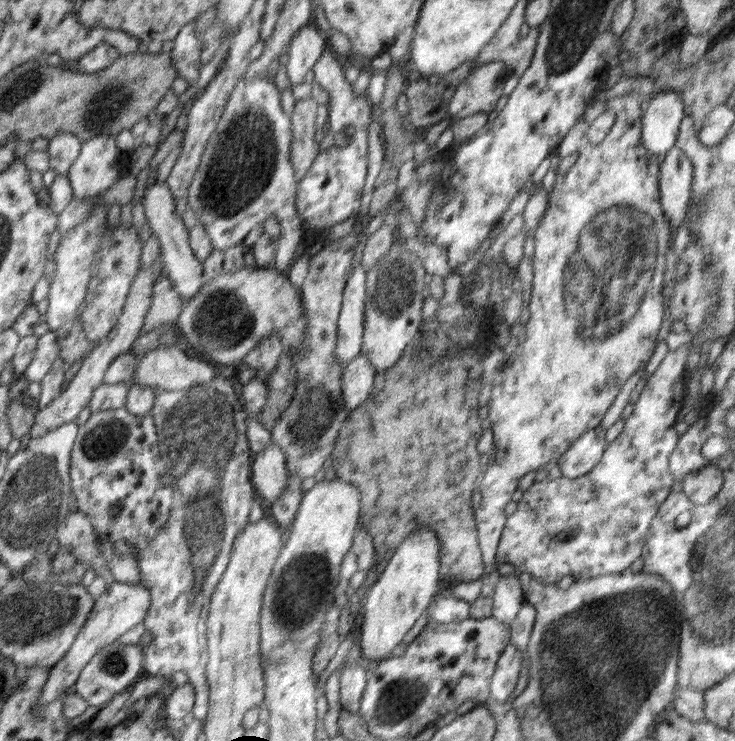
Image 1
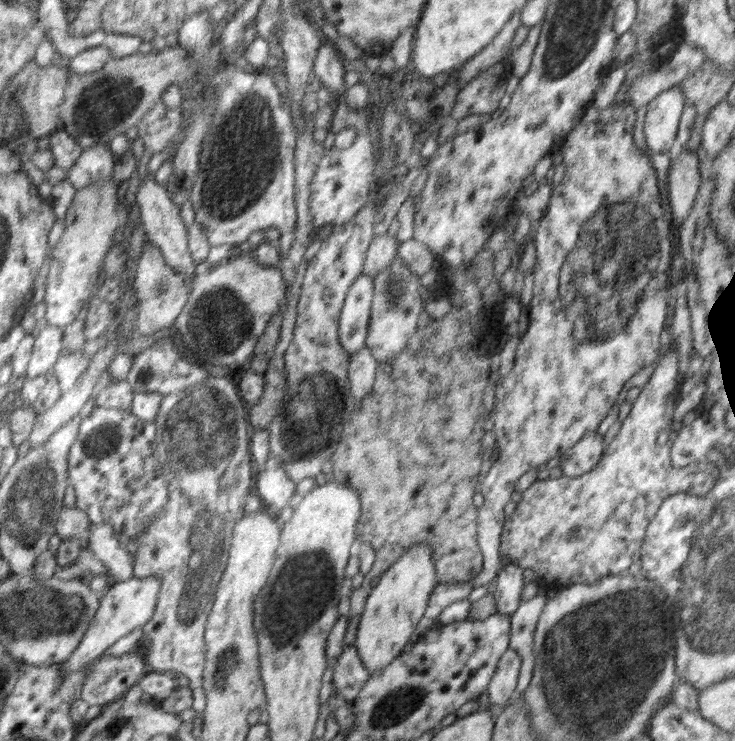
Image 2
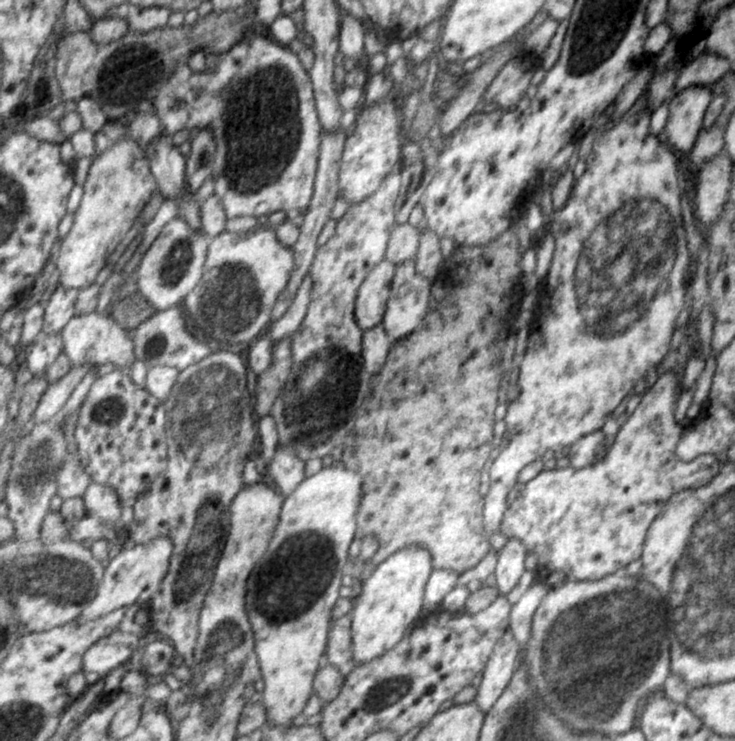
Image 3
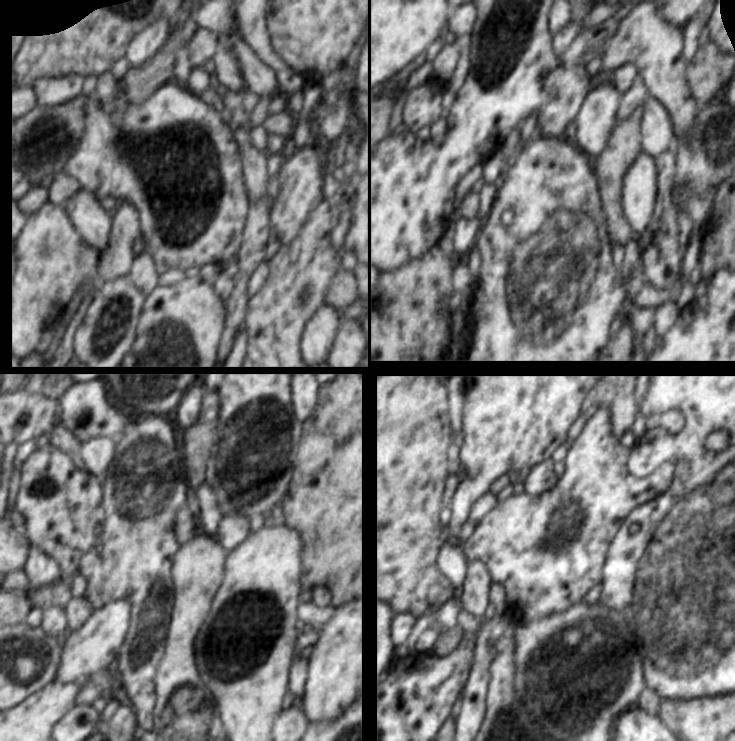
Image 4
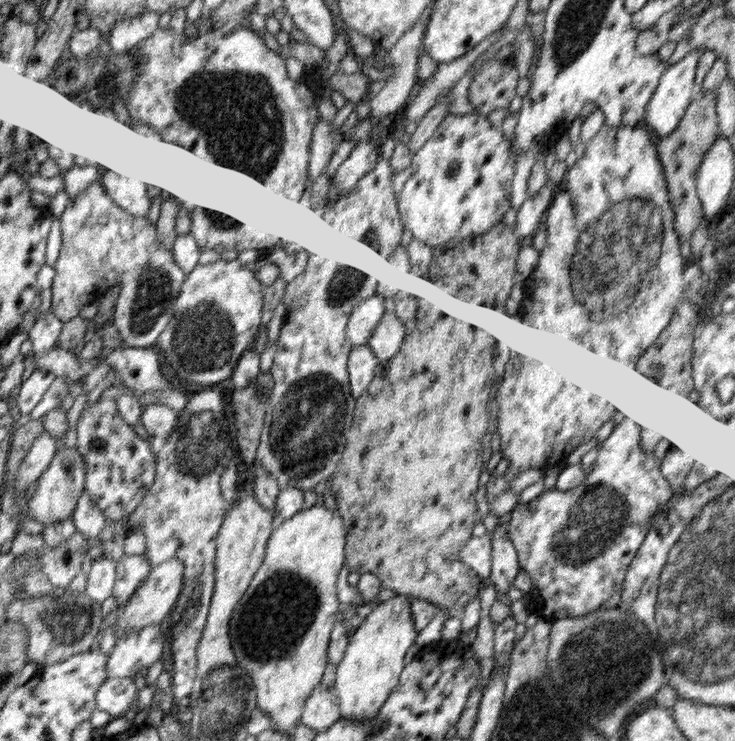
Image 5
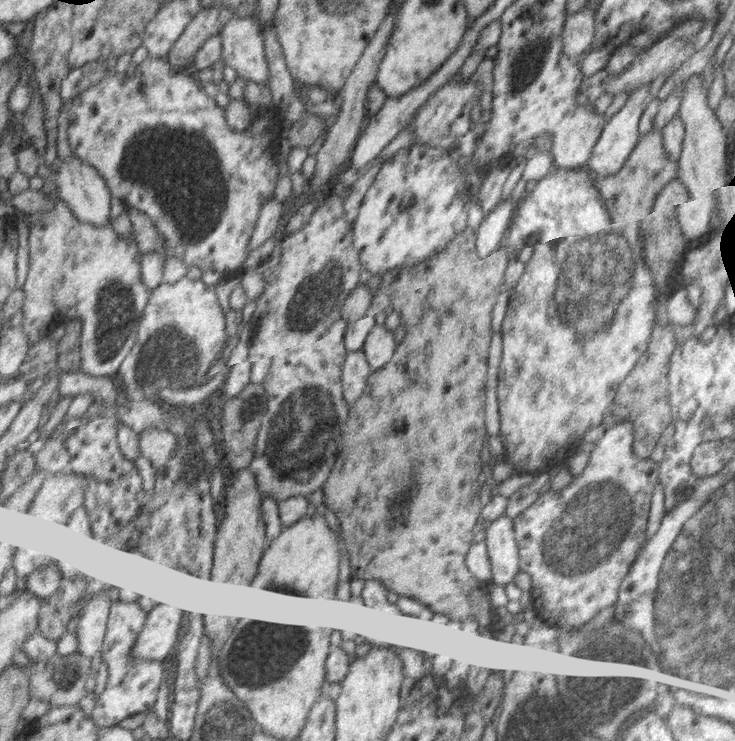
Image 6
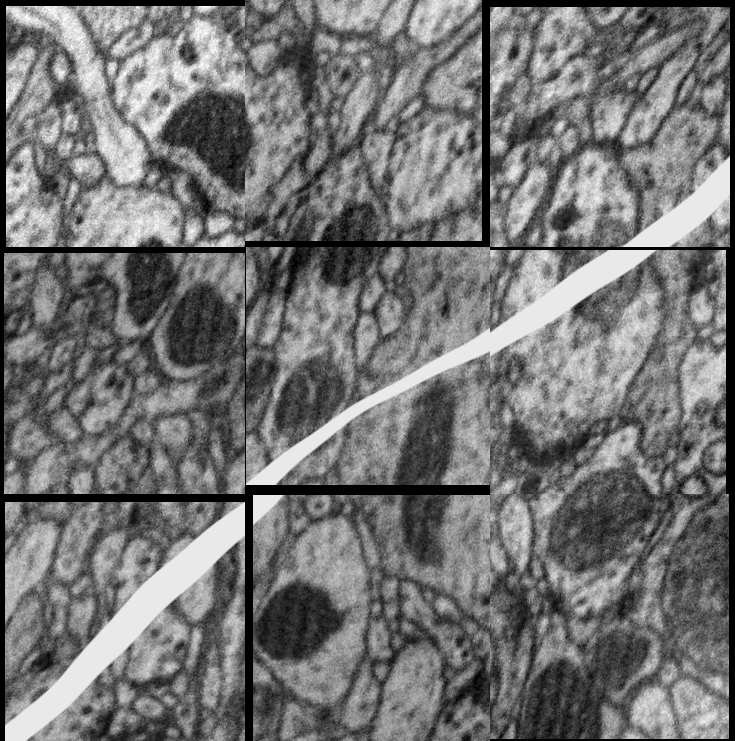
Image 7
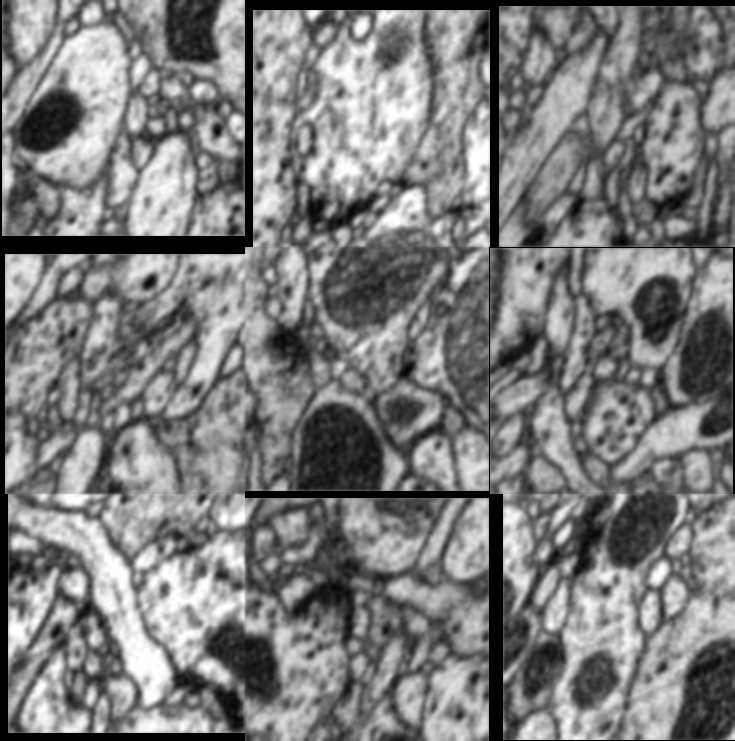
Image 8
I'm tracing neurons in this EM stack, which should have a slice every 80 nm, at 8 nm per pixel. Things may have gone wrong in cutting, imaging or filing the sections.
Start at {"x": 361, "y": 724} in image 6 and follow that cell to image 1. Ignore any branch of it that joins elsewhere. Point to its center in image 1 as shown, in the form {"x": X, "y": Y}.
{"x": 403, "y": 593}

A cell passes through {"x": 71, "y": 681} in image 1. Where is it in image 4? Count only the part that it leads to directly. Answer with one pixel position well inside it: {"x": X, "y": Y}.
{"x": 93, "y": 647}

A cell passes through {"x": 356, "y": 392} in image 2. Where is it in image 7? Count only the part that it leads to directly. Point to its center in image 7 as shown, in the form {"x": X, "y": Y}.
{"x": 367, "y": 337}

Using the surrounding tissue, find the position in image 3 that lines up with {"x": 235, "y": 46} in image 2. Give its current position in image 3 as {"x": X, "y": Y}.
{"x": 263, "y": 22}

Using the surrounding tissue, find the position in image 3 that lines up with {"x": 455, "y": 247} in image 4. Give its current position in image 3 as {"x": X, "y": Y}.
{"x": 532, "y": 227}

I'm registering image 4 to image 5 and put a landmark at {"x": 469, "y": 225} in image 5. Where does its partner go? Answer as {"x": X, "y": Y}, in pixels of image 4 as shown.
{"x": 408, "y": 242}

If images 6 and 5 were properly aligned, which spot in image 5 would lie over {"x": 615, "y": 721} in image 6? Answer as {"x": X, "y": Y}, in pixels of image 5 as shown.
{"x": 615, "y": 705}

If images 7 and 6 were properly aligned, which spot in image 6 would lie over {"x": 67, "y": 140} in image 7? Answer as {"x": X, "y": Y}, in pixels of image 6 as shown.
{"x": 24, "y": 175}

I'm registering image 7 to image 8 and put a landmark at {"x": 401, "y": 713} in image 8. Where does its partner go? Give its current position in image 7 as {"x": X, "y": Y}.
{"x": 366, "y": 177}

